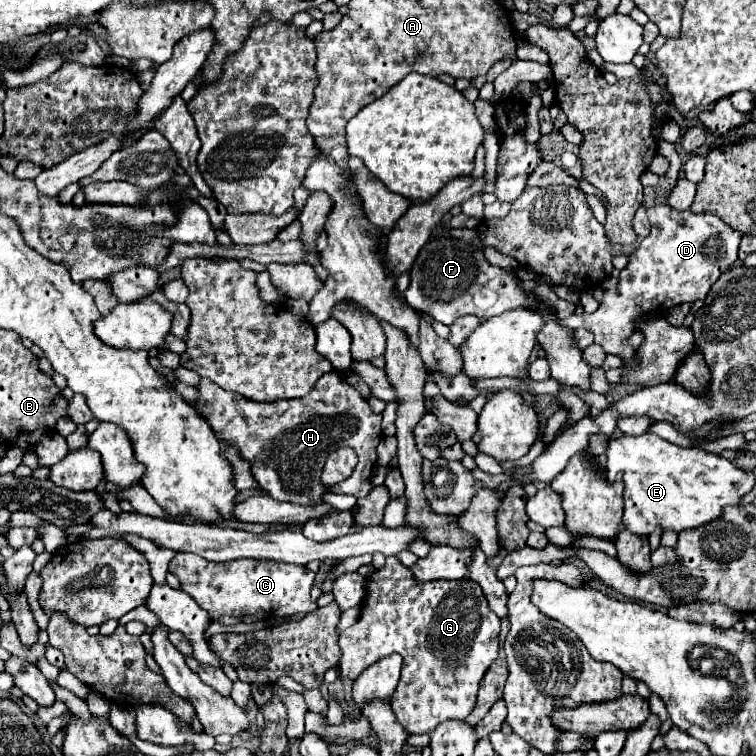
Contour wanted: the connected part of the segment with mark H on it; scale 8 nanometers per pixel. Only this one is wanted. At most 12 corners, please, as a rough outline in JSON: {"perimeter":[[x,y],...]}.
{"perimeter":[[338,372],[300,400],[252,404],[200,380],[194,408],[276,500],[320,504],[352,446],[364,498],[382,414]]}

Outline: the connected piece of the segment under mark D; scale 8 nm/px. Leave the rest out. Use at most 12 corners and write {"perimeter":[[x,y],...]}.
{"perimeter":[[672,206],[592,314],[606,354],[634,356],[636,316],[704,300],[738,260],[742,234]]}

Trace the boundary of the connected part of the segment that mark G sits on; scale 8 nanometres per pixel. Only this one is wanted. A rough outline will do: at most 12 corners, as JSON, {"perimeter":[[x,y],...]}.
{"perimeter":[[394,556],[340,634],[340,676],[404,658],[408,734],[464,720],[500,618],[460,578],[422,584]]}

